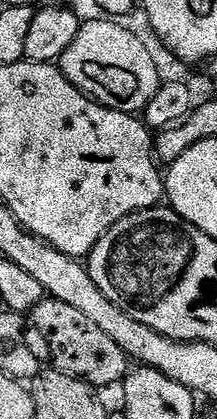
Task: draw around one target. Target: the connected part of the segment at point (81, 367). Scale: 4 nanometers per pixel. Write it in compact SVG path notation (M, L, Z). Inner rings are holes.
M43 298L33 310L32 328L46 339L50 347L53 371L82 380L95 390L110 388L113 384L121 385L131 371L132 364L124 350L120 350L120 346L116 346L116 342L112 342L112 338L104 334L96 322L76 310L76 306L68 306L68 302Z

